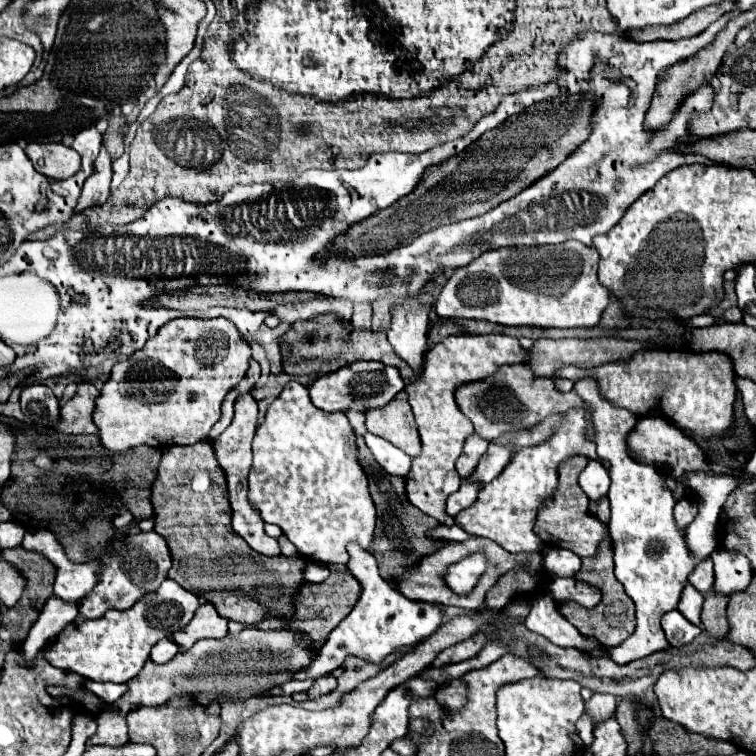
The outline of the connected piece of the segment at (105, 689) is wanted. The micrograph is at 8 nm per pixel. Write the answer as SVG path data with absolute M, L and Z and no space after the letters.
M85 678L84 686L87 690L91 691L107 703L115 702L128 690L126 683L100 683L89 680L88 678Z

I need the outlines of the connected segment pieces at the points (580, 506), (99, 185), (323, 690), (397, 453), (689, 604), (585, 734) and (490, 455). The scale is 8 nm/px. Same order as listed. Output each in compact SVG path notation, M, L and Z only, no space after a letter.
M573 456L569 458L569 462L565 462L565 466L561 466L561 482L557 494L553 496L553 502L549 502L545 510L541 510L541 518L537 518L537 534L543 542L553 544L557 548L567 548L581 558L593 558L599 550L599 544L609 536L607 526L593 514L589 514L589 498L577 482L587 462L589 460L585 456Z
M103 148L95 160L95 174L91 174L83 184L83 192L75 206L75 214L91 208L91 206L97 206L101 202L107 202L107 198L111 194L109 184L111 184L111 158L109 158L107 150Z
M321 676L315 680L315 684L307 690L307 692L299 692L295 694L293 698L295 700L309 700L309 698L319 698L319 696L325 696L329 692L333 692L337 688L337 678L335 676Z
M365 434L365 444L369 446L371 454L375 460L381 464L381 468L393 476L405 478L411 470L411 456L407 456L403 450L393 446L391 442L375 436L375 434Z
M687 584L685 590L681 592L681 600L679 600L679 612L691 622L691 624L699 624L699 612L703 606L703 596L691 586Z
M585 714L577 720L577 734L579 734L579 738L583 740L585 746L589 746L593 742L593 726L591 726L591 722Z
M491 444L487 448L487 452L483 454L481 462L477 464L477 470L473 472L473 478L469 480L479 480L483 484L491 482L505 466L505 462L509 462L511 458L511 446L497 446L497 444Z

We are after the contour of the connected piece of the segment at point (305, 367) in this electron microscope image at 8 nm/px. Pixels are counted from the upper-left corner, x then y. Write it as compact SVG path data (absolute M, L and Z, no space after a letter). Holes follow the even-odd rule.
M335 314L321 315L313 318L313 320L296 322L285 337L287 342L287 346L283 346L283 366L285 366L285 370L291 374L291 366L301 364L299 372L305 372L305 374L317 372L321 376L321 374L327 374L331 370L337 370L337 368L351 364L351 362L357 362L357 360L377 360L377 362L395 366L401 372L403 378L413 376L413 370L409 370L409 366L389 346L385 332L349 332L347 334L341 326L342 321ZM307 334L314 334L319 340L313 340L313 342L299 340L299 337Z

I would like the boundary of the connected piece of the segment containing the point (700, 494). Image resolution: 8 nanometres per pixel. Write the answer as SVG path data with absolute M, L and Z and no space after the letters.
M729 472L729 474L723 474L723 476L685 474L685 478L681 478L681 482L685 482L697 494L697 498L699 498L699 514L691 522L691 526L685 530L685 542L687 542L687 548L689 548L691 556L695 558L695 562L707 560L713 554L713 550L717 548L717 522L719 522L719 512L721 512L721 506L725 504L725 498L737 488L739 478L743 478L743 474L737 474L737 472Z

